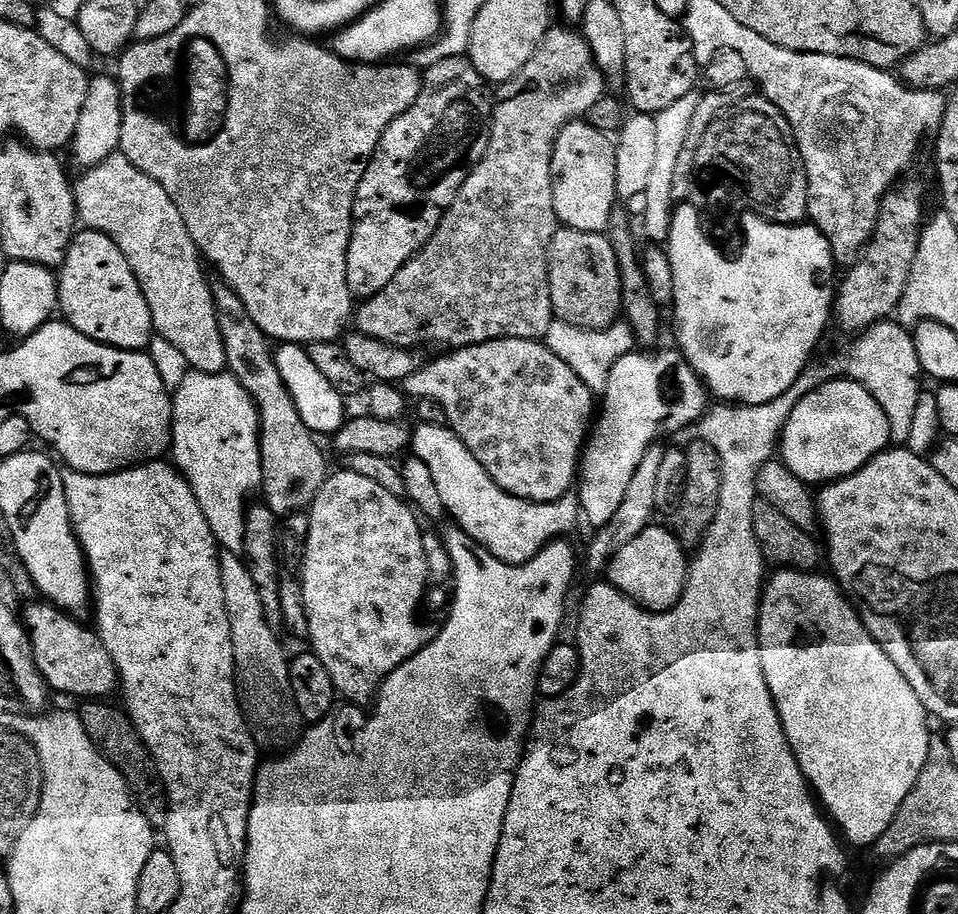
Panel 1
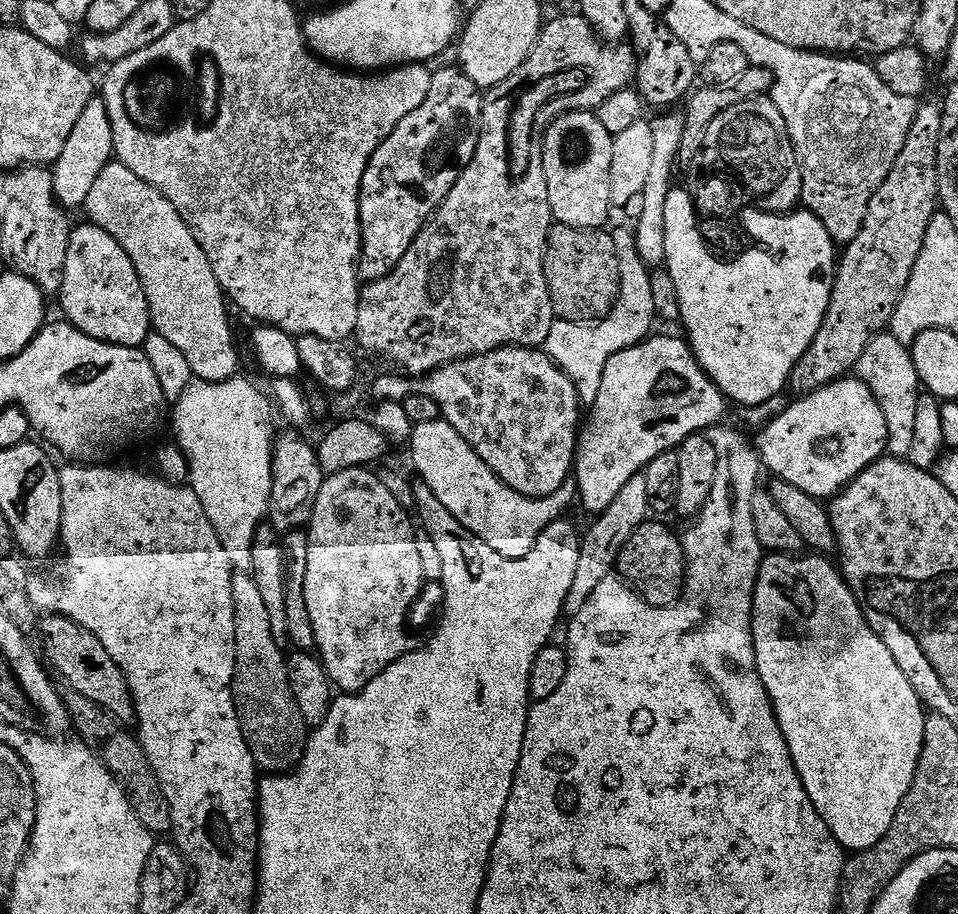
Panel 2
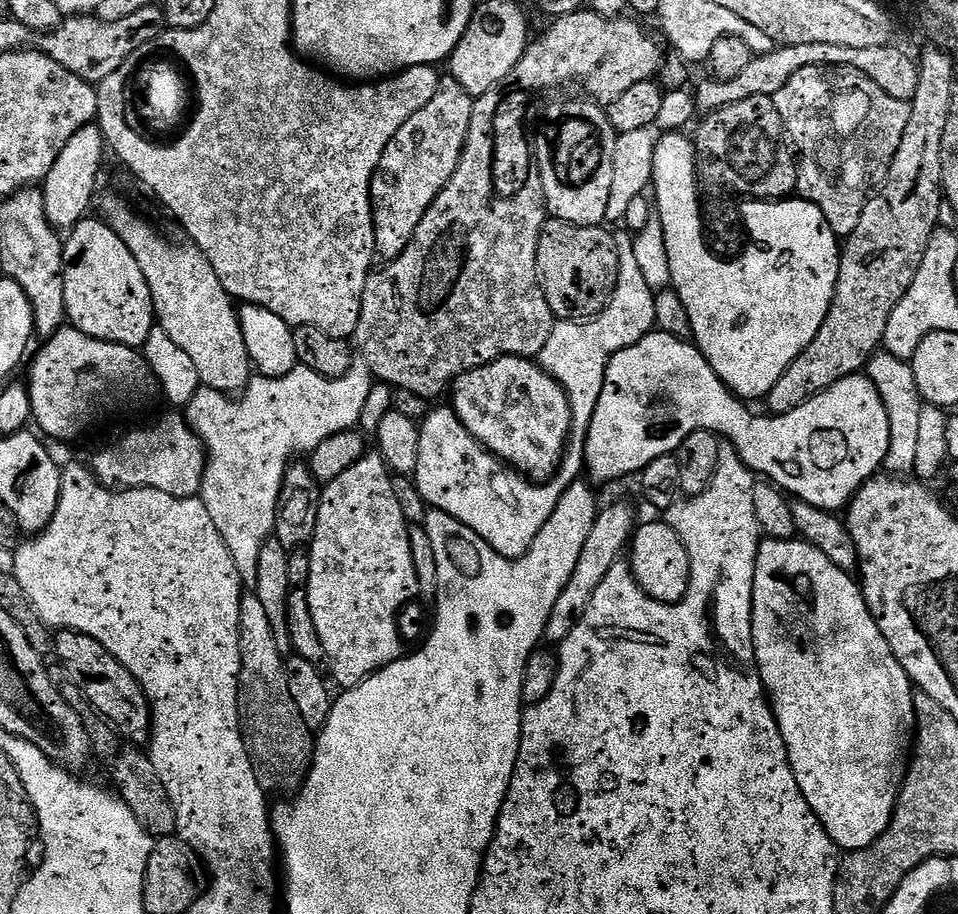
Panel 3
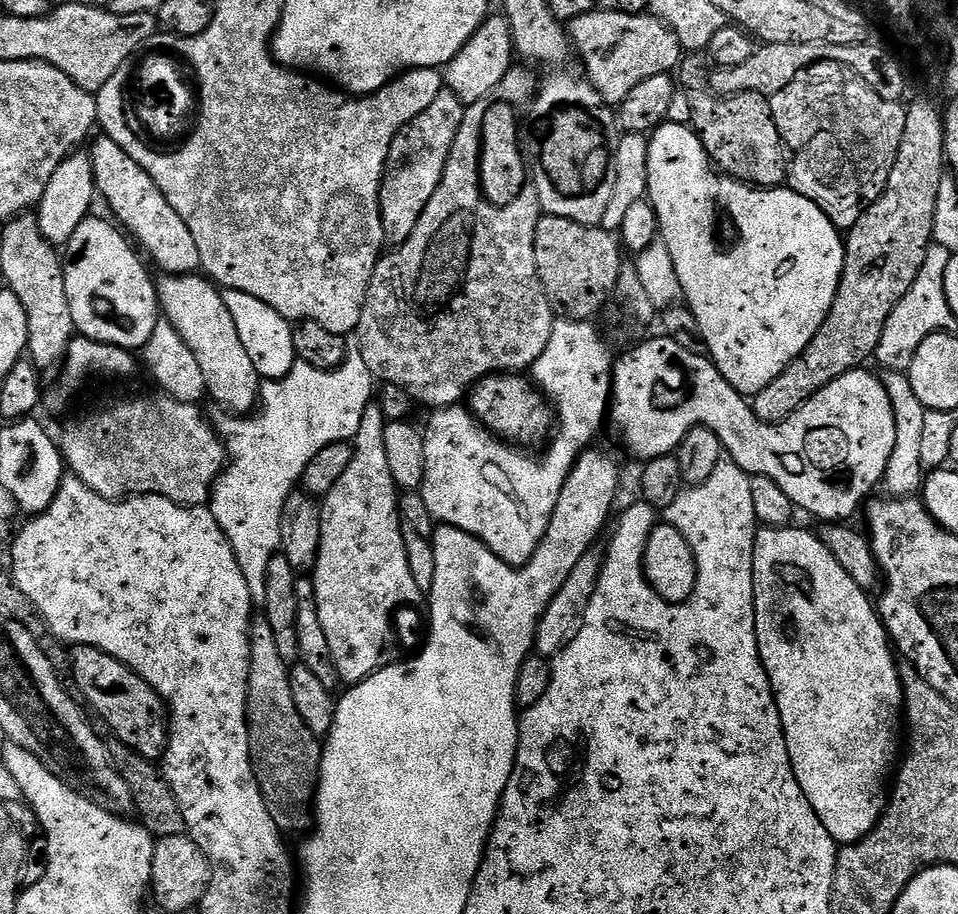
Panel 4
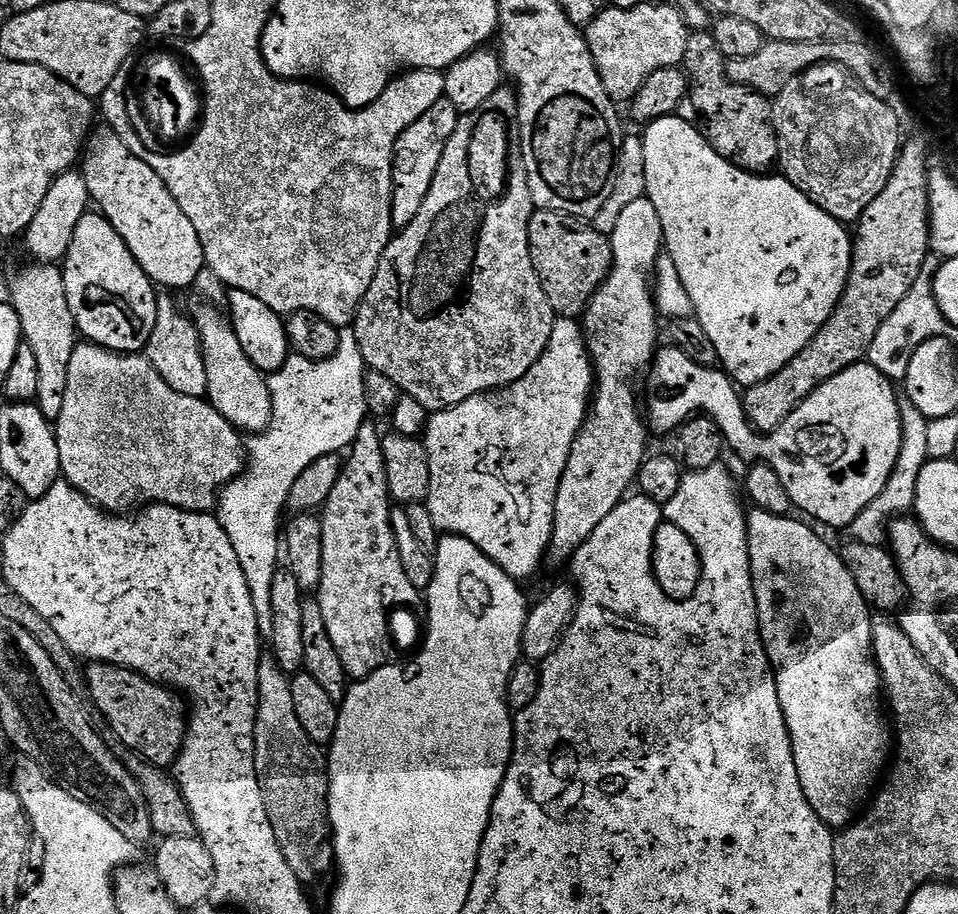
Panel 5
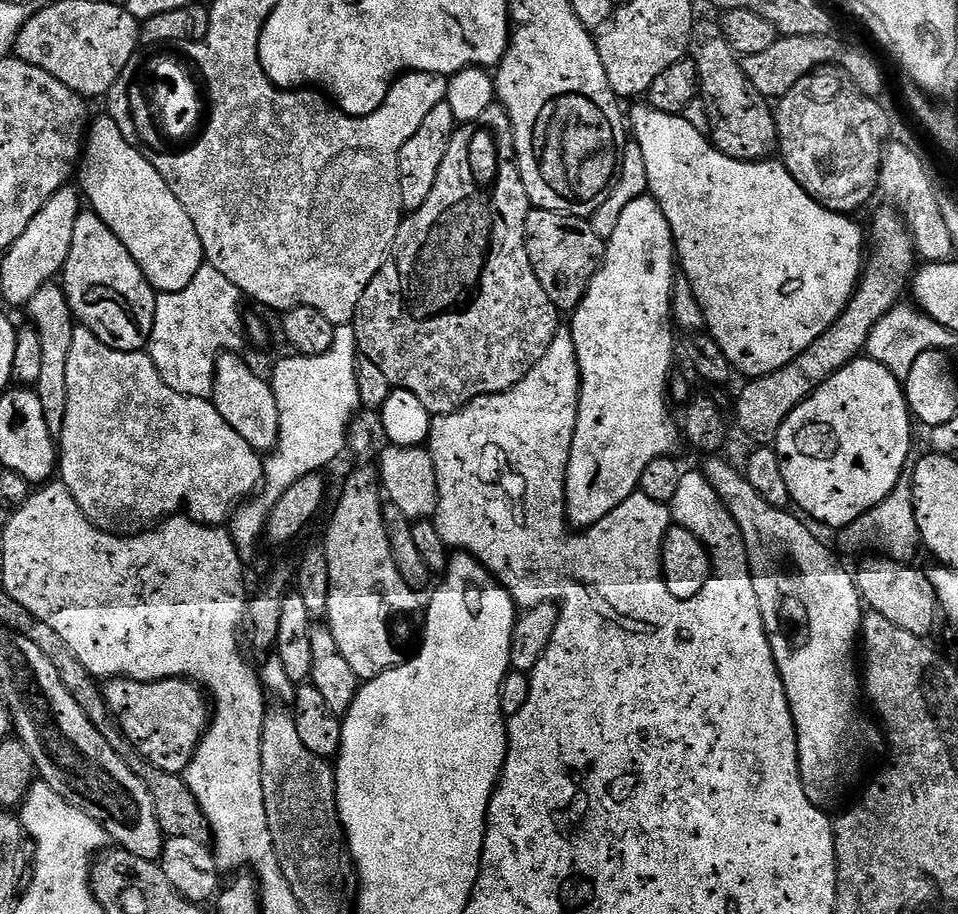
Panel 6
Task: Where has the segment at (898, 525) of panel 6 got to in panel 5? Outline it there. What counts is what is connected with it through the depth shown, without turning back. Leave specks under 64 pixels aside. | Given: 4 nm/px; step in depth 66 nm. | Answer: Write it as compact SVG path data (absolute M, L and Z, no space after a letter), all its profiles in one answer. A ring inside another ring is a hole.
M902 398L899 402L899 416L902 418L902 449L899 450L898 462L895 464L890 481L886 482L882 494L870 502L870 506L846 529L851 541L862 542L863 545L883 547L887 543L887 530L891 521L907 515L915 507L918 476L921 474L922 466L929 461L927 449L929 420L907 398Z

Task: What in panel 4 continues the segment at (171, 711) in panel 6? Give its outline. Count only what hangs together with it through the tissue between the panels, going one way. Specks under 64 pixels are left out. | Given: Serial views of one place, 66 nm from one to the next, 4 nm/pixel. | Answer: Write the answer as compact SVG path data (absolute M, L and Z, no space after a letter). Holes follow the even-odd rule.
M81 644L73 647L71 652L72 680L82 700L84 695L83 703L89 709L92 707L104 719L105 726L112 731L111 735L121 740L132 752L147 760L159 761L168 746L170 735L170 717L164 697L157 694L137 672L118 662L118 658L94 646Z

